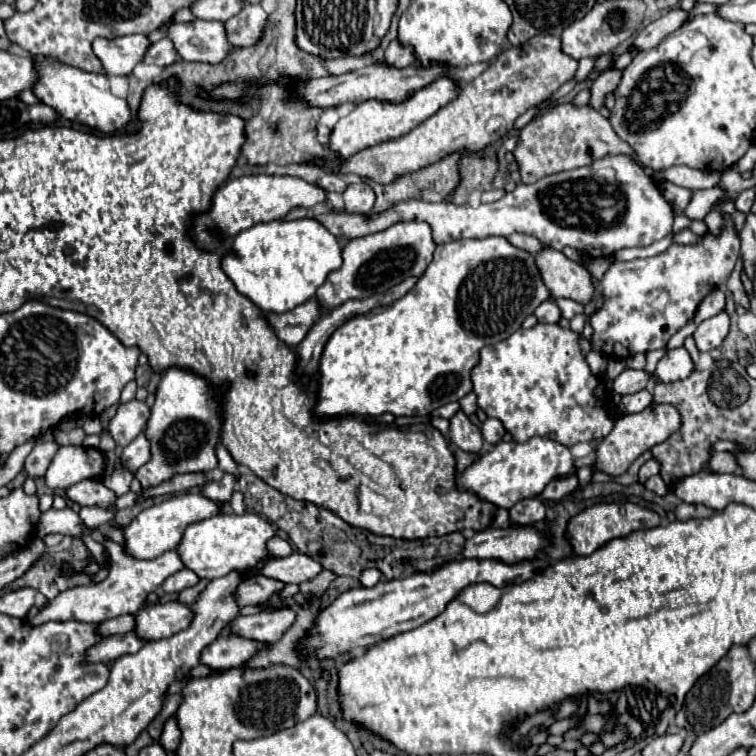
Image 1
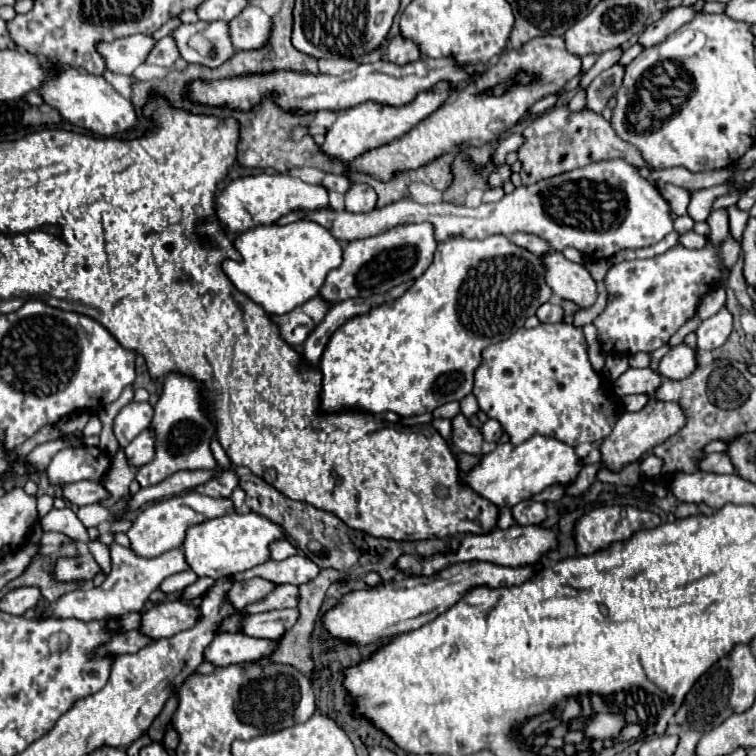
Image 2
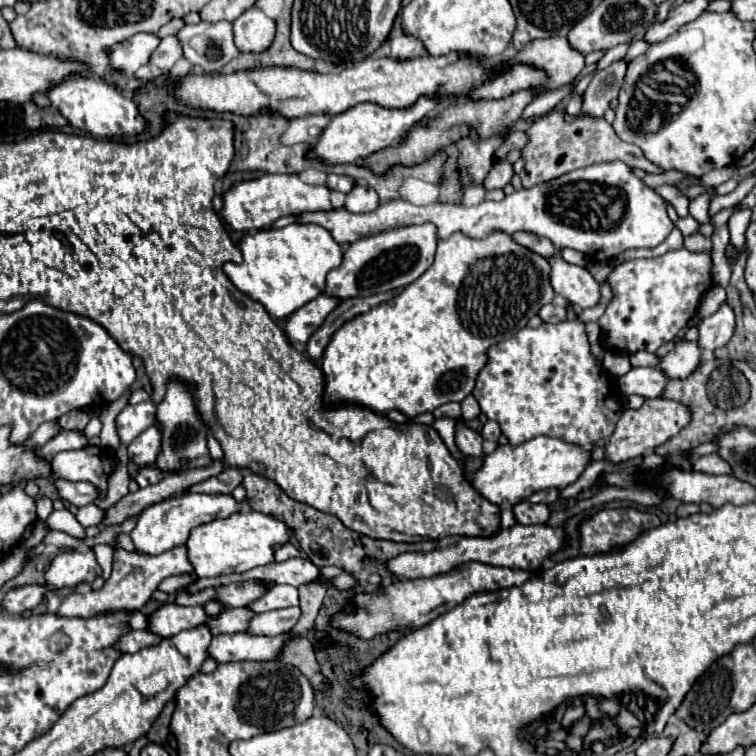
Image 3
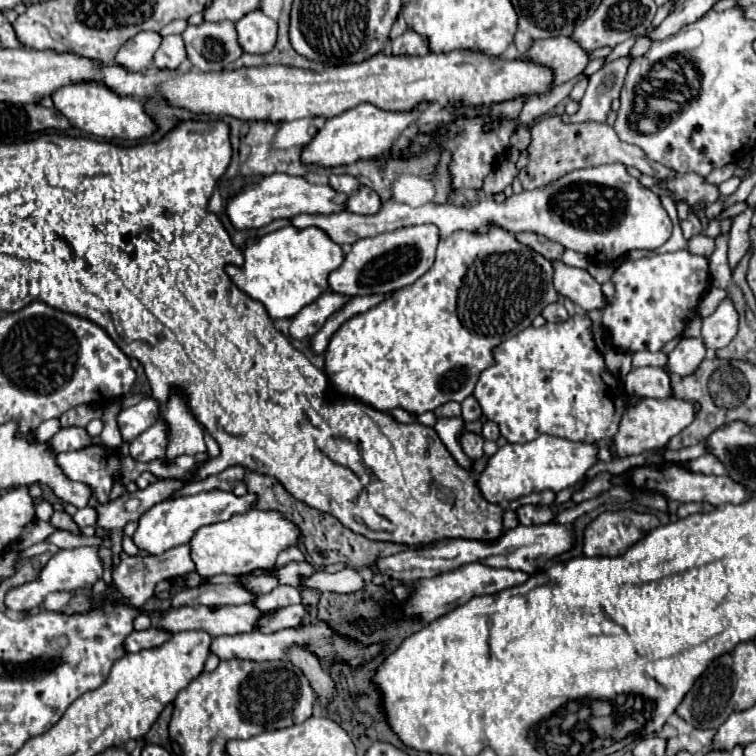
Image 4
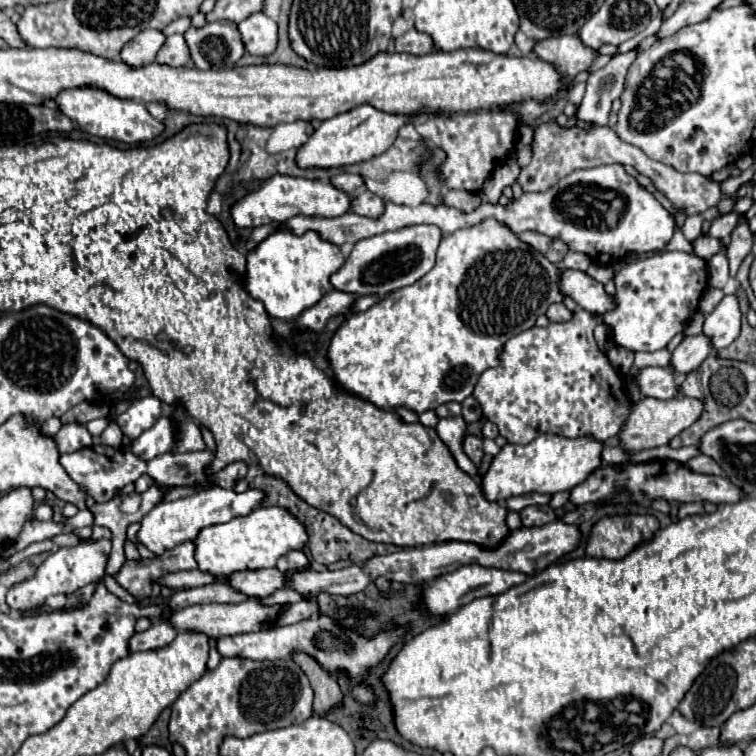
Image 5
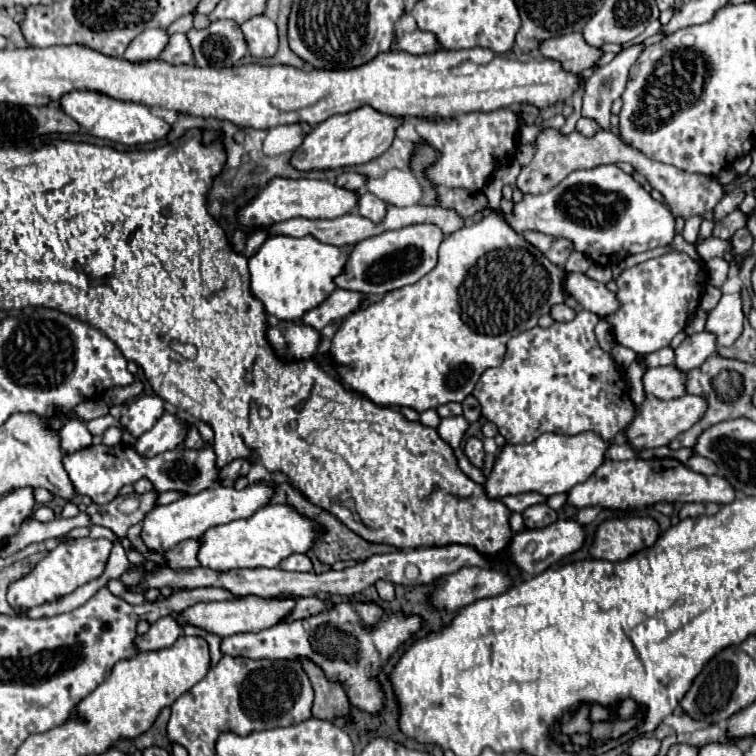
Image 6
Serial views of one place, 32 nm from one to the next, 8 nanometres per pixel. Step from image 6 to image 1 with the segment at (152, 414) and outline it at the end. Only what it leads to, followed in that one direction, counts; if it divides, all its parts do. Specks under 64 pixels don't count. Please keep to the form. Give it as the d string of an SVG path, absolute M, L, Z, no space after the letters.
M130 400L122 404L116 416L110 420L108 430L120 448L128 446L144 428L150 418L150 408L146 402Z

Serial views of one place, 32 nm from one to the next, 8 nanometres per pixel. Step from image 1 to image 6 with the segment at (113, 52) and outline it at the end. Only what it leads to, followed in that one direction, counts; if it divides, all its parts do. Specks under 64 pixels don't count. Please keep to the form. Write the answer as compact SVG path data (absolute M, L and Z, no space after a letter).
M162 28L144 30L144 34L138 34L132 40L132 46L128 46L128 50L124 52L124 58L130 62L154 60L168 46L168 40L170 40L170 34Z

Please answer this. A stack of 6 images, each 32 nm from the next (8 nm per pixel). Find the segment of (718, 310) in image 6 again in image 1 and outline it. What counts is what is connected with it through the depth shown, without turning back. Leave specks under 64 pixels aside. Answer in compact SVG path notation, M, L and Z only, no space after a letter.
M722 310L720 314L704 320L696 332L694 332L694 338L696 338L696 346L700 352L710 352L714 348L718 348L724 338L728 336L730 332L730 316L726 314L726 310Z

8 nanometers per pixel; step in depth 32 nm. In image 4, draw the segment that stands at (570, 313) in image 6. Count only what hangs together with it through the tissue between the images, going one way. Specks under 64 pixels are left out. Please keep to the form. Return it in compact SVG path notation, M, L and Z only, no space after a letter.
M554 302L552 306L546 306L544 308L544 314L542 314L548 322L566 322L570 316L566 312L566 308L560 304L560 302Z

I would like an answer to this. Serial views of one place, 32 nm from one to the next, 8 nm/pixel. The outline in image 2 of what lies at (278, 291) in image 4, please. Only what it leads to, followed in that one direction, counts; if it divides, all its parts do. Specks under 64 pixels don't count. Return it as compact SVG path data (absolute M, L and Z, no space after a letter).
M292 222L286 226L258 226L234 240L242 262L224 262L222 270L232 284L260 304L270 316L284 316L318 296L326 274L342 264L342 248L332 234L316 222Z

